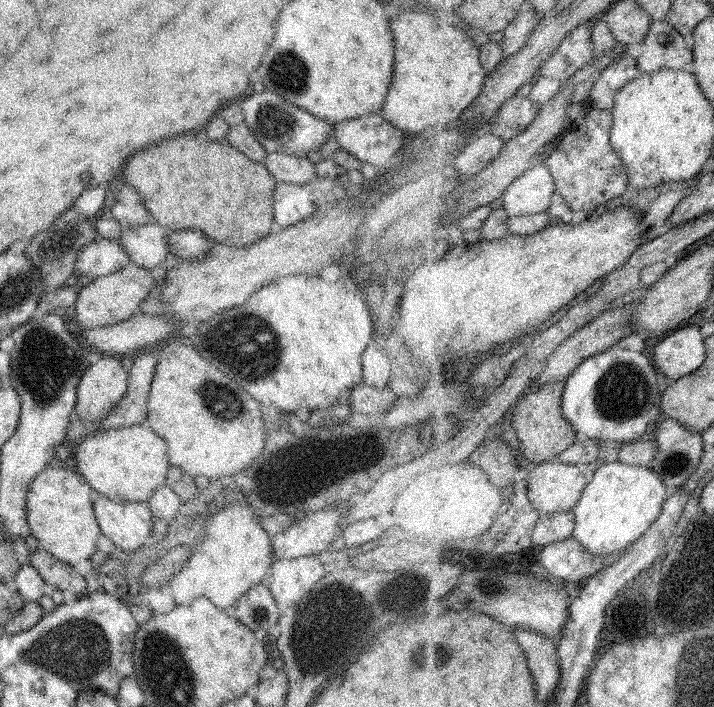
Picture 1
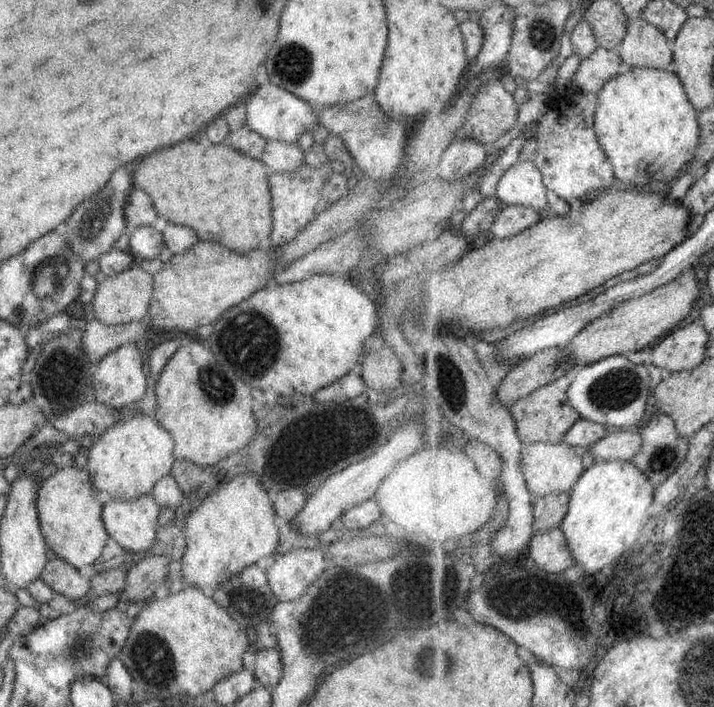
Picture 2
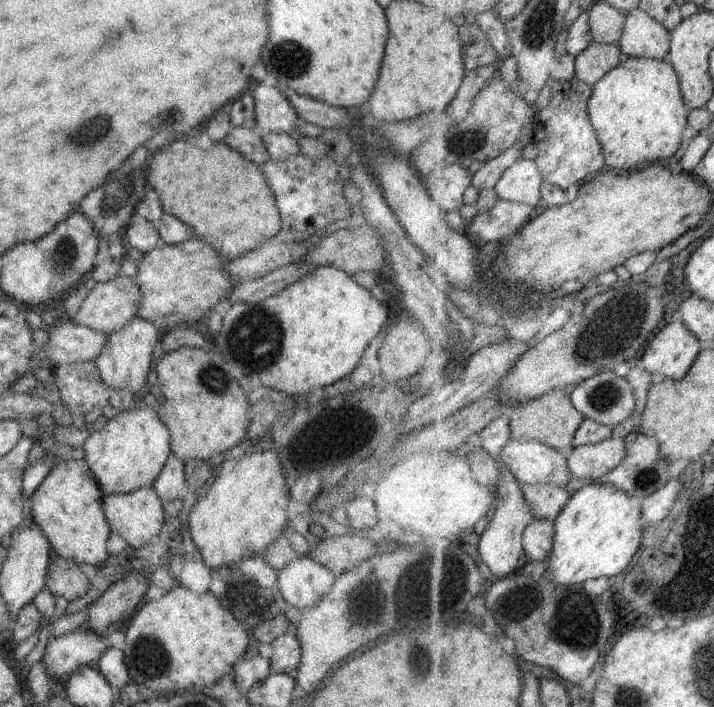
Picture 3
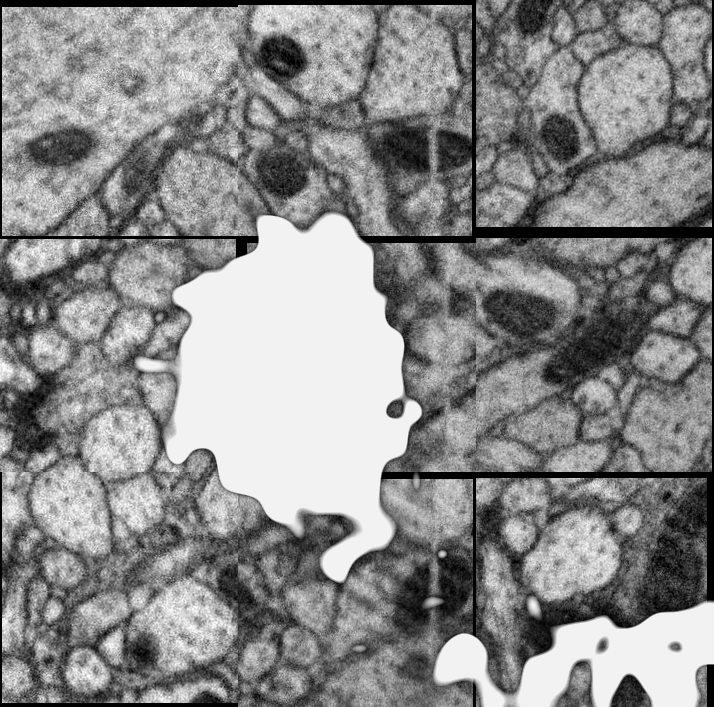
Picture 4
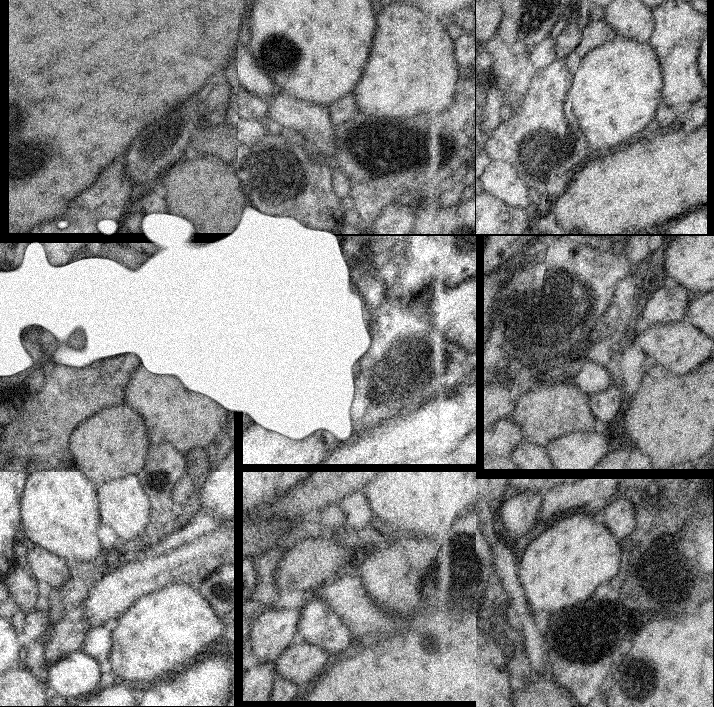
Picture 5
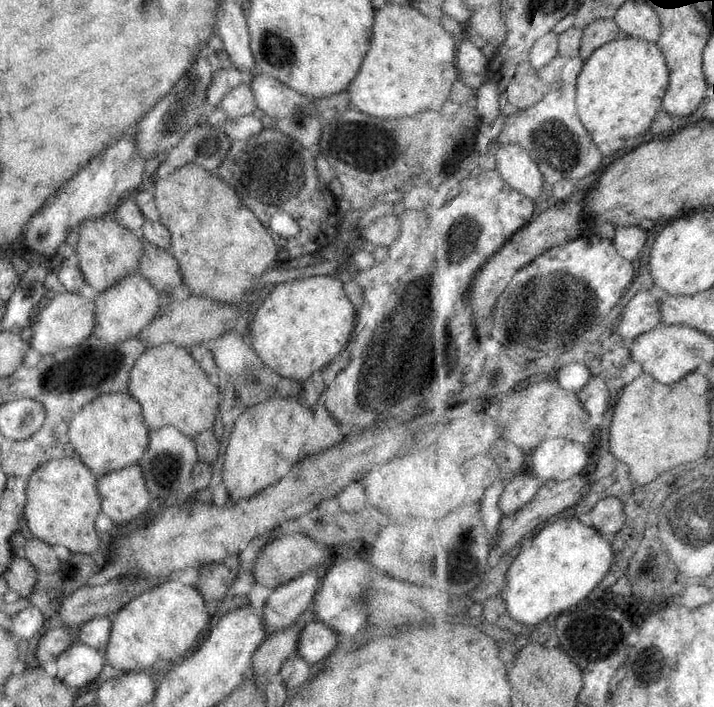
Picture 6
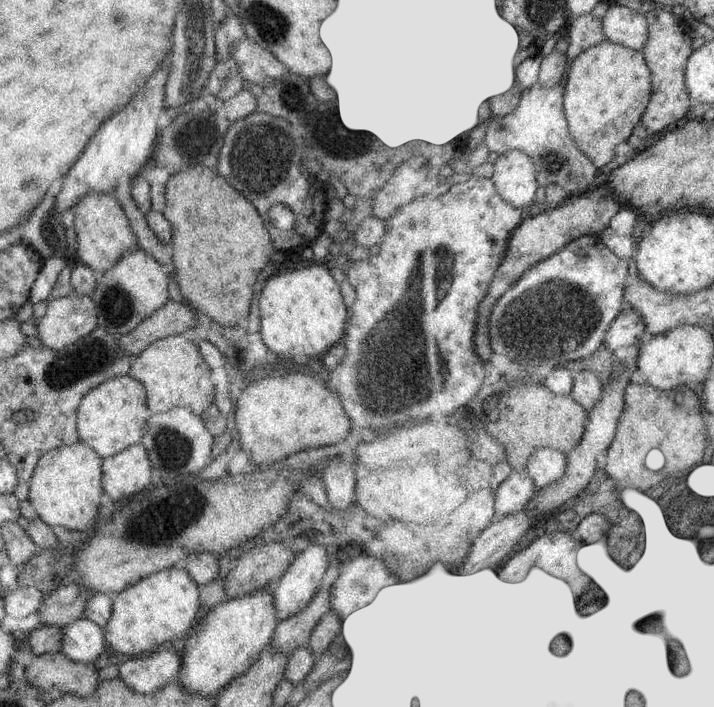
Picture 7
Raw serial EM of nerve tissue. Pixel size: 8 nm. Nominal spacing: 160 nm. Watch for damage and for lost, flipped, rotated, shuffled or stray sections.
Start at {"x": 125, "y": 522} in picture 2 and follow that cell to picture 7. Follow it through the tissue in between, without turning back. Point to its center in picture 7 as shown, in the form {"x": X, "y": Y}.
{"x": 127, "y": 473}

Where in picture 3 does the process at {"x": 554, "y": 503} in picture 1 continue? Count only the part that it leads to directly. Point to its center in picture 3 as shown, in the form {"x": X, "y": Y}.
{"x": 533, "y": 463}

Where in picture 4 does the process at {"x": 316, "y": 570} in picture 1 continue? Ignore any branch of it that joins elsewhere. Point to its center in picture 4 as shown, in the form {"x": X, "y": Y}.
{"x": 310, "y": 602}

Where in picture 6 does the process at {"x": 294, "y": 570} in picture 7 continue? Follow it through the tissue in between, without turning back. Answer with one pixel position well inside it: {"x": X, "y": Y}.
{"x": 286, "y": 603}

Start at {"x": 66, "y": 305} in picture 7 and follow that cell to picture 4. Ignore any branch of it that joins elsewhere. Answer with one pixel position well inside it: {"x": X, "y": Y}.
{"x": 83, "y": 318}

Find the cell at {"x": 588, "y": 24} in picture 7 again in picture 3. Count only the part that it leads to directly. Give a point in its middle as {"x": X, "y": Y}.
{"x": 596, "y": 61}

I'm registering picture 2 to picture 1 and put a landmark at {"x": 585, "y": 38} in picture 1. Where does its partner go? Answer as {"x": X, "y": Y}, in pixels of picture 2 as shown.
{"x": 571, "y": 33}

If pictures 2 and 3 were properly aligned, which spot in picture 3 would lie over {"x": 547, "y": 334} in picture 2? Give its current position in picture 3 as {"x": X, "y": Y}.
{"x": 546, "y": 334}

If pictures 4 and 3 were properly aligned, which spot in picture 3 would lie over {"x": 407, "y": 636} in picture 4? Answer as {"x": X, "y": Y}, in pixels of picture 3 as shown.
{"x": 411, "y": 629}

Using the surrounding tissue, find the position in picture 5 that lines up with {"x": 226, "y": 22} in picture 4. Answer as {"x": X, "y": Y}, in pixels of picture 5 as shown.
{"x": 231, "y": 20}

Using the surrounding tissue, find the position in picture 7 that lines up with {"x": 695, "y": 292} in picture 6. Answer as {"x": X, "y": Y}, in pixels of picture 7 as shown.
{"x": 693, "y": 296}

